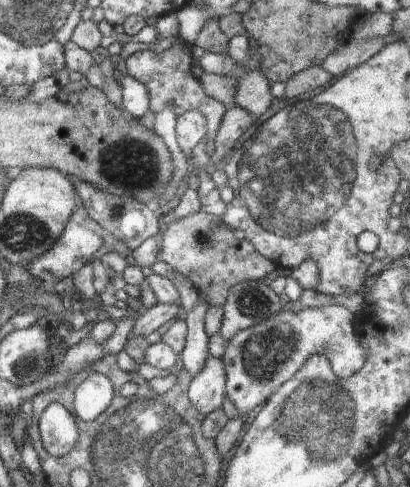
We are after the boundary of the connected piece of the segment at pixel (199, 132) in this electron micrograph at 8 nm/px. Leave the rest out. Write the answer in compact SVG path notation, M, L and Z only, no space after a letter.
M197 110L186 111L176 118L175 133L178 146L184 155L200 147L206 139L207 132L205 118Z

